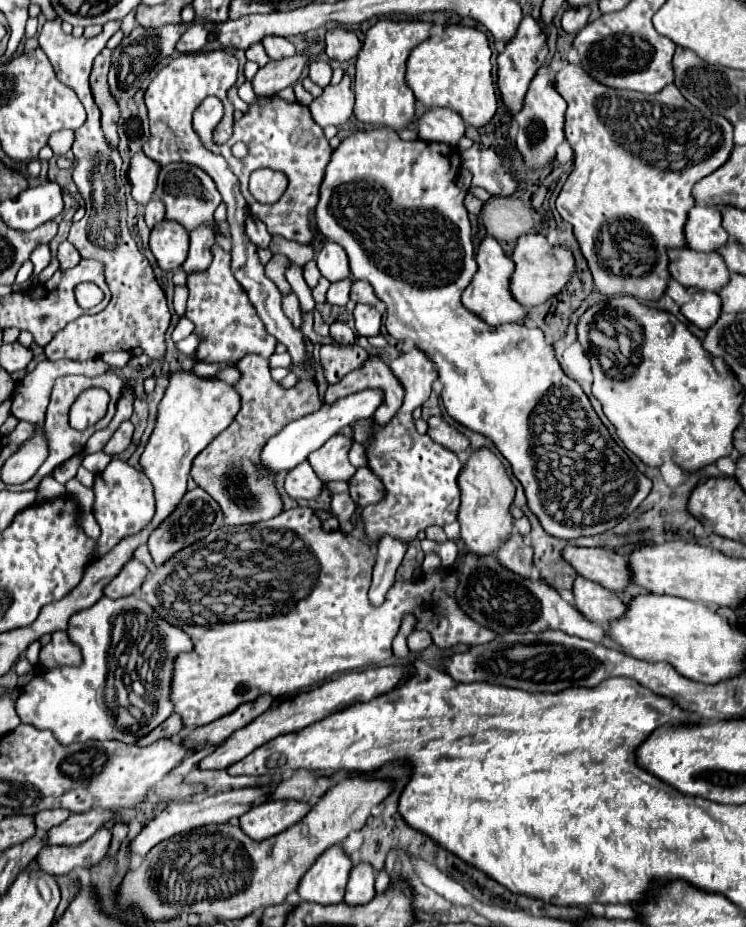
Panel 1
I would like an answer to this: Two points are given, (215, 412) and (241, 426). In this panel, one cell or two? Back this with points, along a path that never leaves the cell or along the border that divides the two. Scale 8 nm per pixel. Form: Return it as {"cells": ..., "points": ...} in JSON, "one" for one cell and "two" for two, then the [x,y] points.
{"cells":"two","points":[[190,477],[189,474],[194,459],[224,429],[227,429],[232,424],[236,415],[240,412],[241,397],[234,386]]}

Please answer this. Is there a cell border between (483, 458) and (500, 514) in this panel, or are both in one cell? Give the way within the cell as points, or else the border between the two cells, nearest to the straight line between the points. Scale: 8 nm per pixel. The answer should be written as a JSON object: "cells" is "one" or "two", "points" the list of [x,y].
{"cells":"one","points":[[496,496]]}

